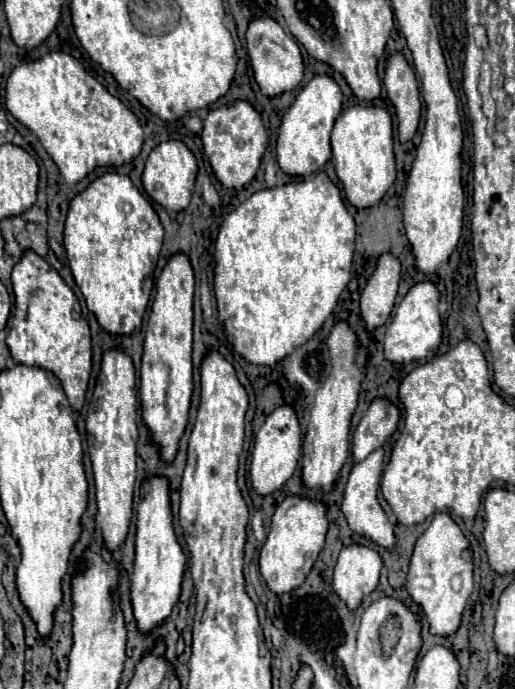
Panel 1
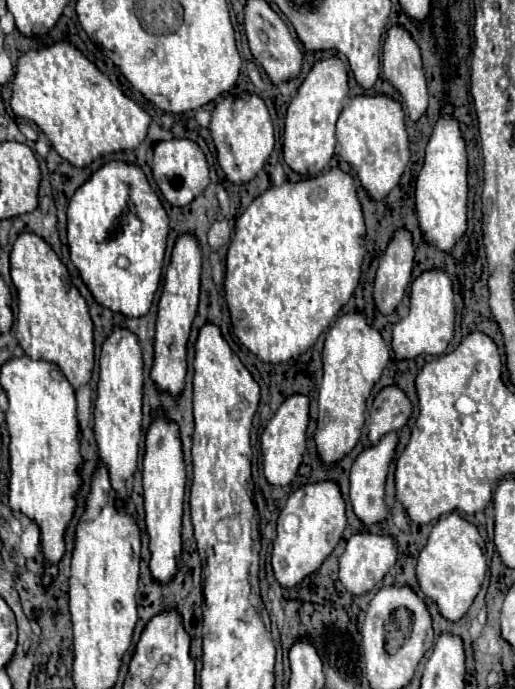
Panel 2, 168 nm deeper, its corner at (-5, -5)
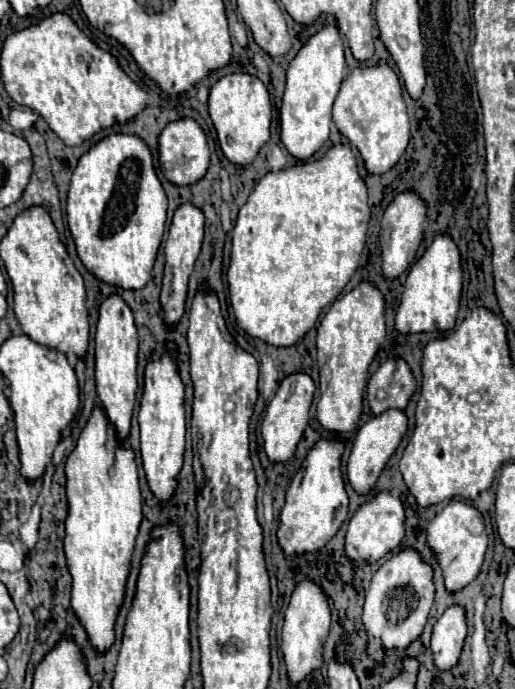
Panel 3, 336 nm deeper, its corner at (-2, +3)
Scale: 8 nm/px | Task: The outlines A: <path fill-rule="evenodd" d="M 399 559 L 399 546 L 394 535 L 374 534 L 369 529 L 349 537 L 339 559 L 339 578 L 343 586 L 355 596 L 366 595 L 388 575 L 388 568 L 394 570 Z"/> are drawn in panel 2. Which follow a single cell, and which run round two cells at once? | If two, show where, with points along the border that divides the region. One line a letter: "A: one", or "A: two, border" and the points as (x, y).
A: one

